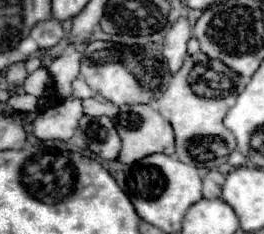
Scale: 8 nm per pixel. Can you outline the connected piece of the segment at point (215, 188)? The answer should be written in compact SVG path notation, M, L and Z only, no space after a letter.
M215 169L209 171L203 177L203 197L207 197L207 199L219 199L221 197L223 181L225 181L225 175L223 173L219 173Z

